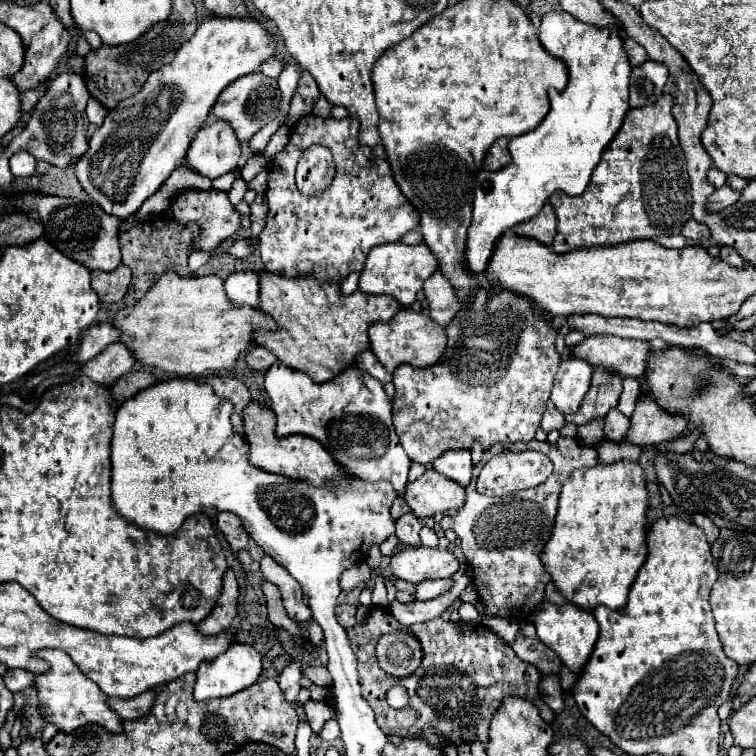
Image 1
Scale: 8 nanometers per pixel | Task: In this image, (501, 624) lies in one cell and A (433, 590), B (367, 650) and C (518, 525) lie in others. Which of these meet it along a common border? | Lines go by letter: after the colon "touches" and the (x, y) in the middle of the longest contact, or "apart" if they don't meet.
A: apart
B: touches (495, 633)
C: touches (500, 616)

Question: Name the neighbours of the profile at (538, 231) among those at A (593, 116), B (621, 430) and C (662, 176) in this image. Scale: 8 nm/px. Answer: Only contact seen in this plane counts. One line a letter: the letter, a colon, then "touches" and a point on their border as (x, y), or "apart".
A: touches (530, 217)
B: apart
C: touches (556, 221)

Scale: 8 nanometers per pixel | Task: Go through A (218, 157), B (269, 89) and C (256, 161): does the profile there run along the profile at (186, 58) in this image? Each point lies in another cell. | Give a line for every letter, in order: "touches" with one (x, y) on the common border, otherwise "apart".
A: touches (192, 139)
B: touches (227, 86)
C: apart

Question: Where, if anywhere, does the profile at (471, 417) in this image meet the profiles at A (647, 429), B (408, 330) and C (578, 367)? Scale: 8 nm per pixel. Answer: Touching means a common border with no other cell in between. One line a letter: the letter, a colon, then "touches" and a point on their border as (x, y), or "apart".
A: apart
B: touches (413, 366)
C: touches (553, 379)

